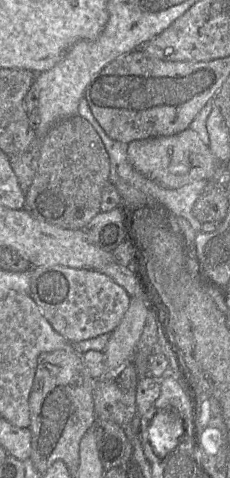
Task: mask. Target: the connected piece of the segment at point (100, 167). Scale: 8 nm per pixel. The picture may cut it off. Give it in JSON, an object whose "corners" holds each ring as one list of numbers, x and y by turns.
{"corners":[[79,115,57,122,40,140,40,157,23,209,35,218,67,229,82,229,100,210,101,192,110,182,108,153,90,123]]}

